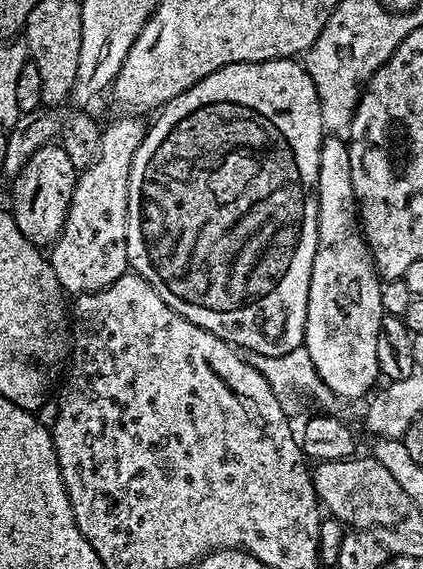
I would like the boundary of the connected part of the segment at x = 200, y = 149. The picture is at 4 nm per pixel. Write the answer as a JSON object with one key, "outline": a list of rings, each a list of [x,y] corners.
{"outline":[[[295,59],[233,63],[213,71],[213,75],[189,87],[189,91],[177,95],[177,99],[158,110],[156,117],[159,118],[144,132],[143,142],[133,155],[129,171],[127,259],[130,268],[144,277],[157,291],[157,295],[161,295],[161,299],[173,307],[173,311],[230,345],[247,353],[274,357],[293,351],[303,344],[313,255],[317,251],[317,171],[325,130],[321,119],[321,103],[317,99],[317,87],[313,87],[313,79],[309,79],[306,68]]]}

